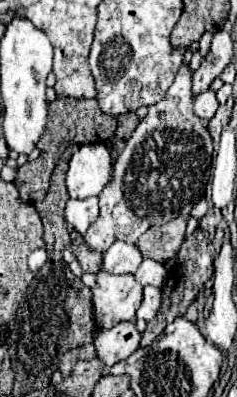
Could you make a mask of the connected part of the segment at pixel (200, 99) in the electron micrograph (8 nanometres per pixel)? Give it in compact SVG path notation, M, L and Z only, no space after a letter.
M207 89L207 91L201 91L197 97L195 97L195 107L193 111L201 117L201 119L211 119L217 111L217 97L215 97L215 91Z

